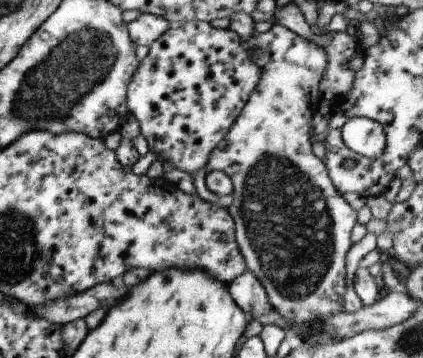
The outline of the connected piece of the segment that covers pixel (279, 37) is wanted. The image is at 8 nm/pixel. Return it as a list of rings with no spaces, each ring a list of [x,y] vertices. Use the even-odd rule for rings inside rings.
[[[273,24],[270,30],[265,33],[258,33],[254,38],[247,40],[247,50],[252,52],[252,59],[256,66],[260,68],[260,82],[258,86],[250,93],[246,106],[240,112],[240,116],[236,118],[236,122],[232,124],[232,128],[228,130],[228,134],[220,140],[220,144],[210,152],[208,156],[208,164],[206,169],[222,170],[226,172],[232,179],[233,184],[233,202],[227,208],[230,216],[235,222],[235,236],[242,256],[245,258],[247,269],[260,280],[262,286],[266,290],[271,306],[296,326],[306,326],[310,328],[314,322],[326,322],[332,314],[340,314],[344,309],[344,292],[346,291],[346,254],[352,248],[351,232],[357,222],[357,212],[348,205],[348,202],[342,197],[343,194],[338,192],[338,188],[332,184],[332,180],[328,176],[328,168],[326,163],[322,162],[318,156],[312,153],[312,130],[313,130],[313,114],[317,107],[322,103],[323,95],[320,90],[320,81],[322,80],[324,70],[328,66],[328,58],[326,58],[325,48],[316,46],[314,42],[294,34],[282,24]]]

